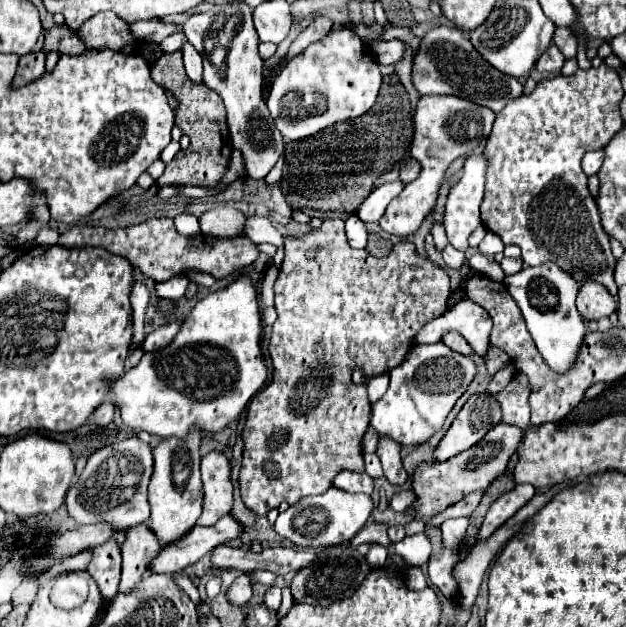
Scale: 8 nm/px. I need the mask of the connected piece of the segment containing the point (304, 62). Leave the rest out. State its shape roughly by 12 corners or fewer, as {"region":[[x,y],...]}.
{"region":[[350,30],[286,62],[268,108],[286,140],[358,118],[382,74]]}

